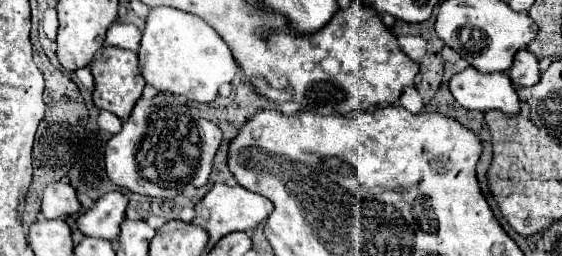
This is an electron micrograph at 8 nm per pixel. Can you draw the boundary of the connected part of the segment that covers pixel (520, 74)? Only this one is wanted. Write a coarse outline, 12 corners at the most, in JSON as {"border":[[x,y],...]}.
{"border":[[529,51],[515,55],[509,77],[517,87],[539,83],[539,65]]}

